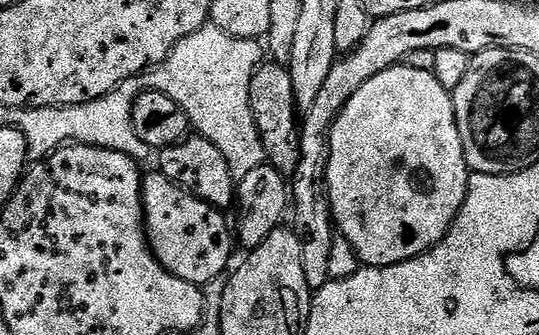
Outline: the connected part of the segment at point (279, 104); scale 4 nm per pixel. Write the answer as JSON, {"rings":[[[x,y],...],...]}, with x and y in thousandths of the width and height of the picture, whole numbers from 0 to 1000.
{"rings":[[[490,191],[475,212],[464,251],[464,322],[471,334],[471,370],[482,397],[495,493],[519,519],[542,522],[545,501],[553,501],[557,463],[557,364],[545,299],[545,248],[525,194]]]}

